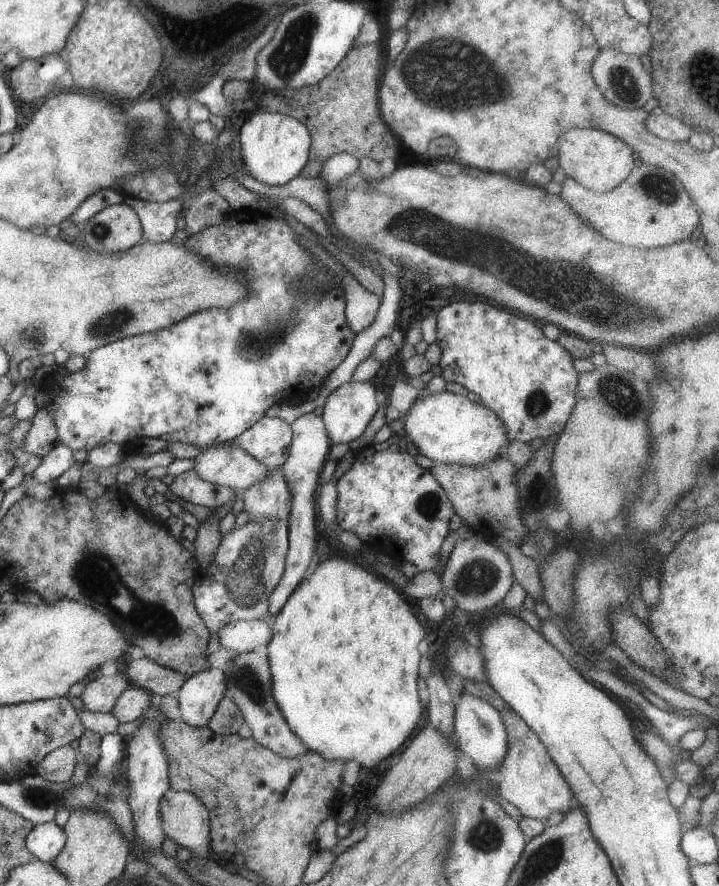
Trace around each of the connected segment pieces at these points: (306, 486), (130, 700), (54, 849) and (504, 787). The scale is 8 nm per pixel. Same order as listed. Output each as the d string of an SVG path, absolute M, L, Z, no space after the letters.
M306 413L296 418L292 422L293 436L290 446L290 456L288 460L282 464L284 468L284 476L288 482L288 488L292 492L292 508L289 514L289 549L286 555L286 566L284 574L280 578L276 590L268 599L270 614L274 618L282 607L286 604L288 597L296 590L296 587L302 582L306 569L310 566L312 554L314 553L316 543L316 504L314 504L314 492L318 487L320 473L328 459L331 442L321 416Z
M130 686L116 699L112 714L120 723L130 722L146 714L153 706L152 694L143 688Z
M55 821L34 825L26 838L27 848L35 859L52 862L67 842L65 830Z
M512 709L510 712L500 712L500 716L508 732L509 746L503 762L499 765L499 798L508 800L524 817L532 819L555 820L568 814L575 804L572 790L538 735Z

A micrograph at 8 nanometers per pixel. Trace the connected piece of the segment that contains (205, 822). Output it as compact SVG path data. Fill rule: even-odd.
M168 789L168 792L165 792L162 800L160 800L160 806L162 828L165 836L174 840L176 844L188 848L196 861L210 859L213 849L210 844L209 810L203 801L192 792Z

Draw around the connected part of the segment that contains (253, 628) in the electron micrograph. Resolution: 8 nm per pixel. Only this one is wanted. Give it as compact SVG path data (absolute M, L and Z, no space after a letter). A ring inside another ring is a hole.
M234 620L224 624L224 628L220 628L215 634L218 635L220 646L238 652L240 654L247 653L258 646L267 646L272 640L271 624L263 620Z

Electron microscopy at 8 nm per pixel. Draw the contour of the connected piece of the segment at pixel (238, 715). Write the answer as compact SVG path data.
M226 695L216 707L207 727L220 734L220 736L232 736L246 725L244 714L232 698Z

